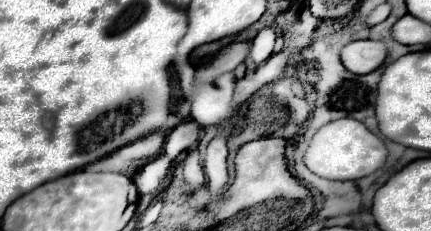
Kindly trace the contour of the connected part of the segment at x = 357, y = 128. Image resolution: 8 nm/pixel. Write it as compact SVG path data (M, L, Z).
M342 118L342 120L328 122L314 134L314 138L304 154L304 164L308 166L308 170L312 170L320 178L360 180L364 176L376 172L384 164L386 154L388 154L388 150L384 146L384 142L378 136L374 136L362 122L358 122L354 118Z

